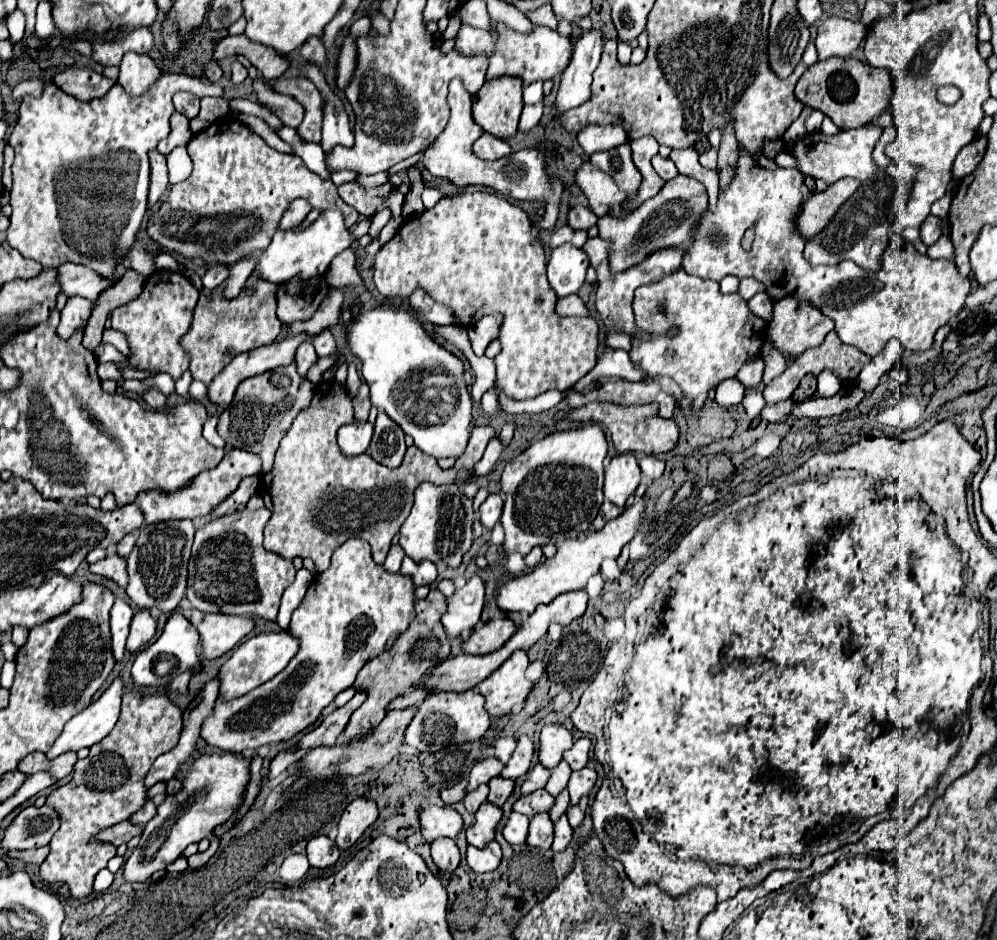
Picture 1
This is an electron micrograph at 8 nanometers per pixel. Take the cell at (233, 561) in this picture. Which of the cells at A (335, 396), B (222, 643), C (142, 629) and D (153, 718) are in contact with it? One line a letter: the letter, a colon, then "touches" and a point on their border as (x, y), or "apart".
A: touches (263, 544)
B: touches (227, 614)
C: apart
D: apart

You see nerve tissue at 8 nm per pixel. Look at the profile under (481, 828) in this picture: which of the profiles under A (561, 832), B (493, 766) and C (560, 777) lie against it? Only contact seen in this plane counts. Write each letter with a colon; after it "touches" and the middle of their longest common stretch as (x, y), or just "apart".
A: apart
B: apart
C: apart

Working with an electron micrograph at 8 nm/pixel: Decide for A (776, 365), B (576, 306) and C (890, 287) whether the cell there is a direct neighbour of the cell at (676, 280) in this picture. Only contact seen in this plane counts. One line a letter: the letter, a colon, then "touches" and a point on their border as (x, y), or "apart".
A: touches (760, 345)
B: apart
C: touches (698, 276)

